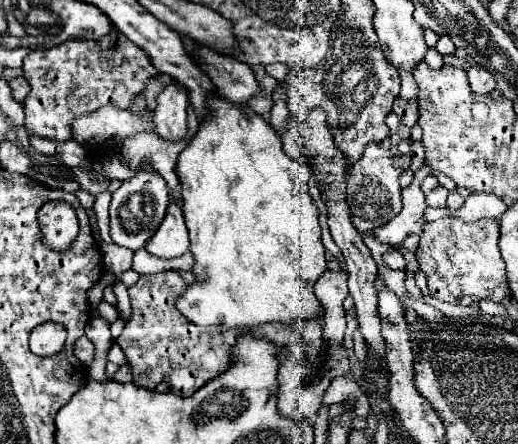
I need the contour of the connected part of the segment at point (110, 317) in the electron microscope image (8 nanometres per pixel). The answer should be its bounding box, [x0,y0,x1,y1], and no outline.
[97,300,117,324]

